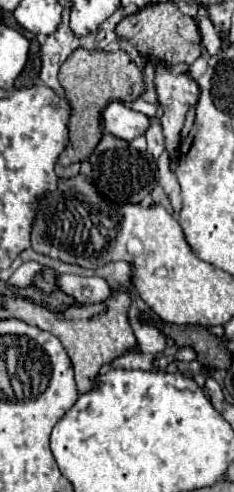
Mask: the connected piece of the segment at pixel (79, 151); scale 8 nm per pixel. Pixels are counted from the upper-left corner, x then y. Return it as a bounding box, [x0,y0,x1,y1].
[60,49,144,165]

